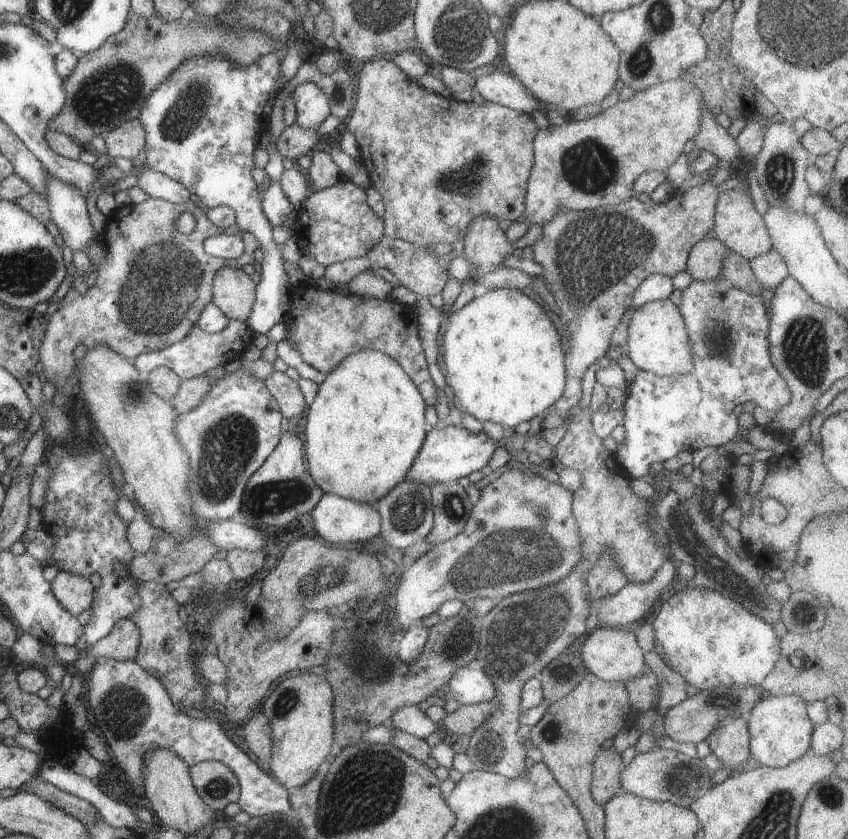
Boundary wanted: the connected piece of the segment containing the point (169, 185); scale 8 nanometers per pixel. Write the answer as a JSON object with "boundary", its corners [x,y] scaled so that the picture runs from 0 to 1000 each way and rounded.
{"boundary":[[[163,188],[157,190],[156,193],[158,195],[156,205],[159,203],[159,198],[162,198],[162,201],[165,204],[162,222],[170,225],[177,235],[180,237],[191,237],[208,243],[217,243],[224,240],[225,229],[215,218],[208,217],[206,215],[200,215],[200,212],[196,212],[196,210],[186,207],[186,204],[177,200],[173,200],[170,203],[170,205],[166,205],[166,200],[164,198],[167,194],[167,191],[163,191]]]}

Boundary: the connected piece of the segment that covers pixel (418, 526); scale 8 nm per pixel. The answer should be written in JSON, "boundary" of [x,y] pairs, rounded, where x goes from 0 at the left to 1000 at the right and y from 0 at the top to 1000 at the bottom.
{"boundary":[[[474,573],[468,577],[453,594],[449,594],[443,607],[449,615],[449,633],[458,651],[478,654],[481,651],[501,644],[511,628],[511,601],[508,597],[508,580],[493,573]]]}

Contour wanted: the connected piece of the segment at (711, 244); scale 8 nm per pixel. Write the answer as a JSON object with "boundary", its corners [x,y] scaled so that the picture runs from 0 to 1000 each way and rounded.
{"boundary":[[[833,281],[816,294],[810,323],[818,335],[844,335],[853,329],[853,311],[860,300],[862,299],[850,286],[843,281]]]}

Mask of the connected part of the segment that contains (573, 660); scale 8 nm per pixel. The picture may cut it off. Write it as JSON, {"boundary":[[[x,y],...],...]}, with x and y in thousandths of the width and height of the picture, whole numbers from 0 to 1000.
{"boundary":[[[672,777],[663,778],[658,784],[650,787],[634,806],[639,808],[642,832],[653,837],[667,830],[682,818],[692,801],[684,781],[677,782]]]}

